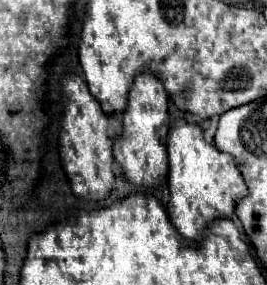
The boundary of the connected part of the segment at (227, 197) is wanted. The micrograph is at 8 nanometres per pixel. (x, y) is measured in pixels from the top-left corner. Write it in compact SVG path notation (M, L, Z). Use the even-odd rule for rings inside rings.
M175 119L169 125L167 137L167 155L169 155L169 203L167 211L173 225L187 239L203 233L203 227L215 219L215 215L231 217L239 197L247 195L243 175L235 163L235 157L217 149L213 141L207 141L203 129L197 123L185 119Z

